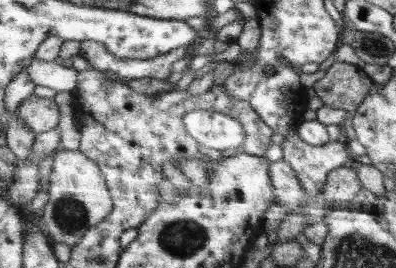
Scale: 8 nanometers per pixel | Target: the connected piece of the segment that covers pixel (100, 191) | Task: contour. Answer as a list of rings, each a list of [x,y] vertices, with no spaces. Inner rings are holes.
[[[80,149],[56,152],[49,187],[51,197],[43,218],[46,232],[53,242],[65,243],[71,247],[77,245],[83,241],[87,231],[109,218],[115,209],[114,197],[102,167]]]

